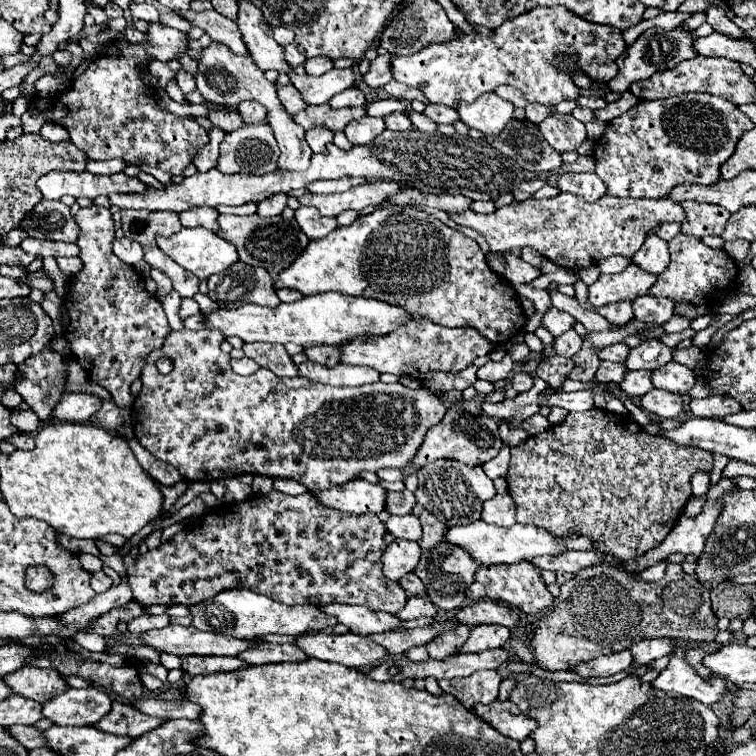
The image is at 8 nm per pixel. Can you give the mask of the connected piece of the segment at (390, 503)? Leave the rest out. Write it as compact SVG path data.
M407 489L395 493L395 491L387 491L385 497L385 509L389 515L407 515L411 513L411 507L415 505L415 495Z

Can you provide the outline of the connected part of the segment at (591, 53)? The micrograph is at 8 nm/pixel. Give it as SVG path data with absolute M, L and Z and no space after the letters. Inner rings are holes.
M563 5L535 7L535 9L503 23L491 35L479 35L479 33L463 35L463 37L457 37L457 39L441 43L441 45L429 45L427 49L421 49L417 55L411 55L411 57L391 57L391 75L399 83L421 89L431 103L441 103L447 107L455 107L455 101L467 101L467 103L475 101L479 95L495 91L499 85L513 85L517 89L521 89L525 99L531 103L557 105L559 101L579 97L579 87L571 81L573 73L583 73L599 85L603 85L611 77L615 77L615 73L617 73L615 59L623 51L625 51L625 41L623 41L621 31L611 29L609 25L589 23L589 21L577 17L573 11L569 11ZM565 57L577 61L579 69L571 69L569 65L565 65L563 63Z

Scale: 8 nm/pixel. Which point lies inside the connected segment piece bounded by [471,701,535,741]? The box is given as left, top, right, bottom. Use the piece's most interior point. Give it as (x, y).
(503, 716)

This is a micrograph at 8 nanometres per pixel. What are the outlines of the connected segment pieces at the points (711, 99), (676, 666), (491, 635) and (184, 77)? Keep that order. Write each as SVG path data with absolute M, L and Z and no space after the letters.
M683 93L655 101L641 99L627 113L609 121L603 137L595 141L595 173L607 185L607 195L615 197L661 199L681 183L713 185L715 181L719 181L719 167L733 155L739 137L753 127L753 121L725 97L715 97L709 93Z
M677 647L675 653L671 655L667 669L651 685L665 693L675 691L679 695L693 697L705 705L719 703L721 699L731 697L731 693L727 691L727 685L723 683L721 677L703 679L697 675L695 669L685 659L685 651L687 651L685 647Z
M477 625L471 629L471 635L459 653L479 653L485 649L505 647L509 643L509 637L511 631L503 629L501 625Z
M183 67L175 73L175 81L177 81L177 85L181 87L181 91L183 91L185 95L197 89L197 87L195 87L195 75L191 75L191 73L185 71Z

